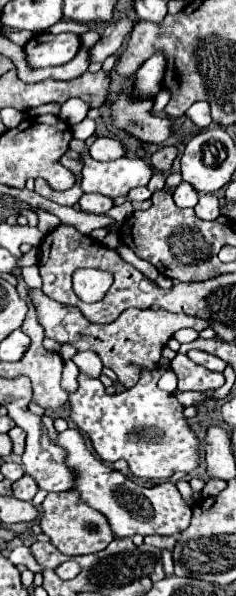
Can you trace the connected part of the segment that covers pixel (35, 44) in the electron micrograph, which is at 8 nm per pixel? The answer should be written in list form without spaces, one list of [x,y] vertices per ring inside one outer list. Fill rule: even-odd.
[[[60,33],[54,35],[54,41],[46,41],[46,35],[34,35],[26,47],[26,61],[30,69],[42,69],[42,67],[56,67],[64,65],[80,49],[80,37],[74,33]]]

